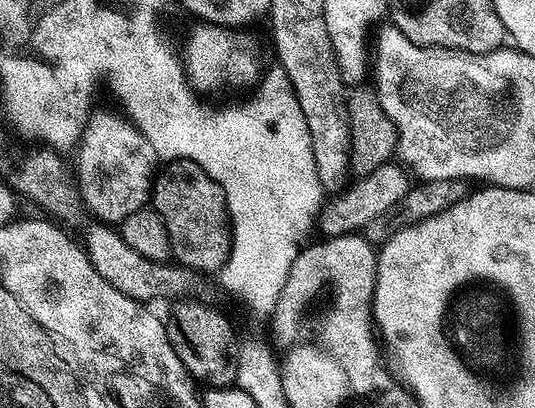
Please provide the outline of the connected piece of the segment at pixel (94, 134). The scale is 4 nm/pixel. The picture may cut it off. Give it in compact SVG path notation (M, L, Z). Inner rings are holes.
M98 109L89 116L79 138L80 154L74 160L74 171L85 204L96 216L93 218L104 223L119 223L126 219L126 215L134 215L134 211L149 204L152 182L158 172L158 158L150 139L135 120L129 119L123 112L120 114L112 109Z

